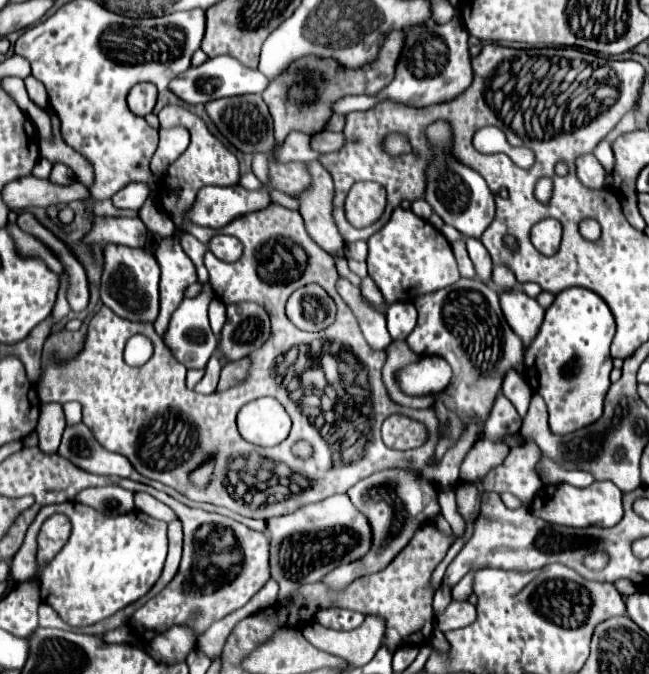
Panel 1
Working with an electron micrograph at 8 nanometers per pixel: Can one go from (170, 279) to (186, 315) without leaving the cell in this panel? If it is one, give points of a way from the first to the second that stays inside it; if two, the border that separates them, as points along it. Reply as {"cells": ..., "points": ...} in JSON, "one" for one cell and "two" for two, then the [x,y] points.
{"cells":"two","points":[[163,338],[164,335],[167,333],[172,315],[175,313],[175,310],[179,309],[180,303],[183,302],[183,300],[186,297]]}

